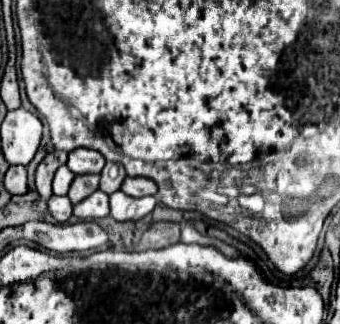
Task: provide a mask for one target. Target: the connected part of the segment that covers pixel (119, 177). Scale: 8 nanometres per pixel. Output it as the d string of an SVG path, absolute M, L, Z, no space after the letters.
M107 161L105 167L103 167L103 171L101 171L99 189L101 189L103 193L111 195L111 193L115 193L115 191L121 187L121 183L123 183L125 177L127 177L127 175L125 175L125 169L123 169L121 163L111 163L111 161Z

